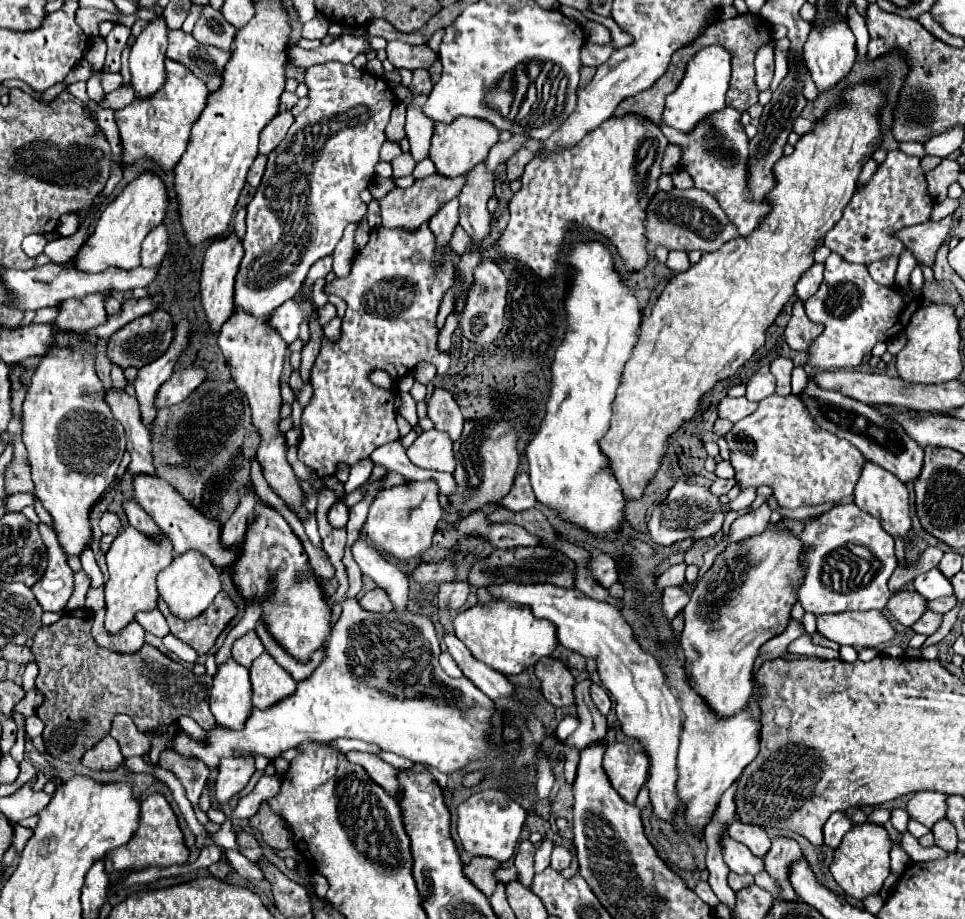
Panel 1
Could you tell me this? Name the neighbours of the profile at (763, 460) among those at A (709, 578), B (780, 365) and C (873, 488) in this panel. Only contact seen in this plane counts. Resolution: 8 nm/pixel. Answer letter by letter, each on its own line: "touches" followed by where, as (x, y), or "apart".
A: apart
B: touches (782, 395)
C: touches (858, 477)

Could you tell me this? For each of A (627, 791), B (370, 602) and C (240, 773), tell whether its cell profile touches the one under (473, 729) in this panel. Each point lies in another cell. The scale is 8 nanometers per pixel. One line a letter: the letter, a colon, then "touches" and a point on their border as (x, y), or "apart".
A: apart
B: touches (372, 611)
C: touches (222, 758)

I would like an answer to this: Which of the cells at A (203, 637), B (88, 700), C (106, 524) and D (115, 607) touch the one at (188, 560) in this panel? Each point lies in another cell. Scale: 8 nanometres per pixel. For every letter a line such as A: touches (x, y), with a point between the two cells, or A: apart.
A: touches (191, 618)
B: apart
C: apart
D: touches (158, 573)

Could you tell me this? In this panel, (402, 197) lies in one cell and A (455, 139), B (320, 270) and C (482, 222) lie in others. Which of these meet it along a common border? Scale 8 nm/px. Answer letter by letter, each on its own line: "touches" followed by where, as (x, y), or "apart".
A: touches (449, 176)
B: apart
C: touches (462, 187)

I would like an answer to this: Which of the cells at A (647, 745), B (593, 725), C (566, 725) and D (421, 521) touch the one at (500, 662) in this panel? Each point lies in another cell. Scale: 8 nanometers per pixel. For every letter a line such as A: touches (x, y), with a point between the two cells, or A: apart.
A: touches (533, 613)
B: apart
C: apart
D: apart

